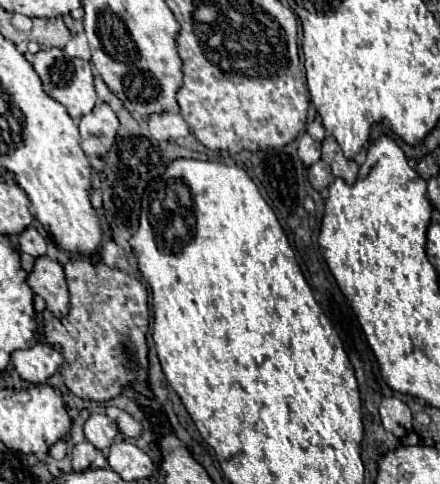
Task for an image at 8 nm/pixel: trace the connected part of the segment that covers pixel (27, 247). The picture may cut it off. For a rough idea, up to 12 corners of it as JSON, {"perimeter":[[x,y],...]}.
{"perimeter":[[35,226],[19,234],[21,252],[47,254],[47,238]]}

